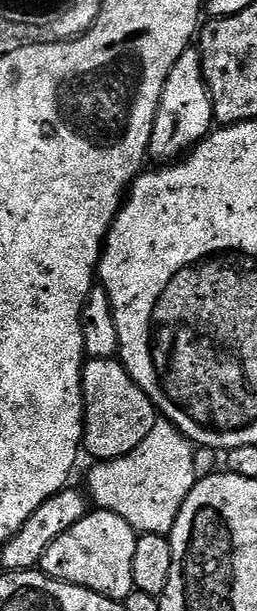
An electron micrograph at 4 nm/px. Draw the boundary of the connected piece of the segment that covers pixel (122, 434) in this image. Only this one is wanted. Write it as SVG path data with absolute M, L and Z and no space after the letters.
M116 358L94 359L86 362L81 372L81 392L85 395L85 434L83 436L83 447L90 451L97 461L106 459L118 459L127 453L131 453L151 433L153 426L159 422L159 412L153 406L152 401L143 393L143 389L129 375L125 364Z

